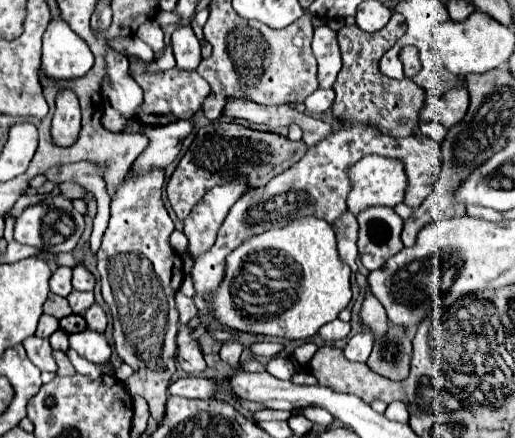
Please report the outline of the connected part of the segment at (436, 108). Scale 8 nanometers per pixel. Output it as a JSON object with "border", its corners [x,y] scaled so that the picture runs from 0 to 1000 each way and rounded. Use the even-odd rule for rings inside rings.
{"border":[[[880,203],[860,221],[833,221],[821,253],[814,258],[814,281],[821,276],[852,276],[868,295],[887,285],[907,263],[911,212],[907,203]]]}

